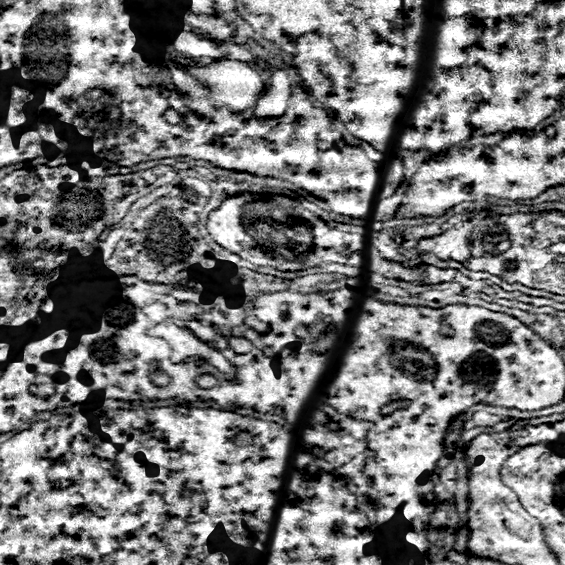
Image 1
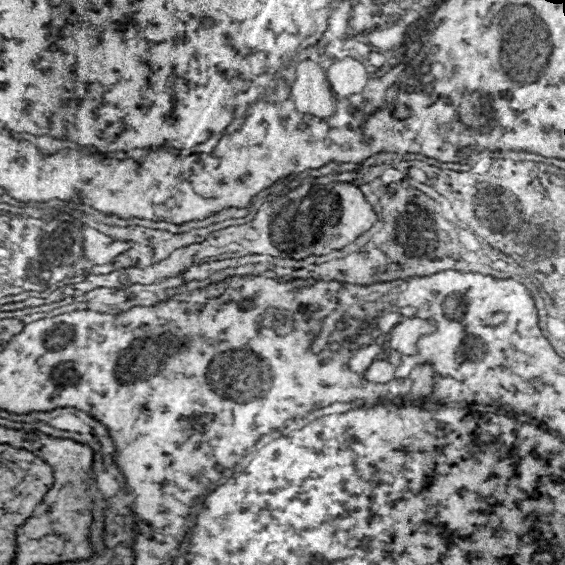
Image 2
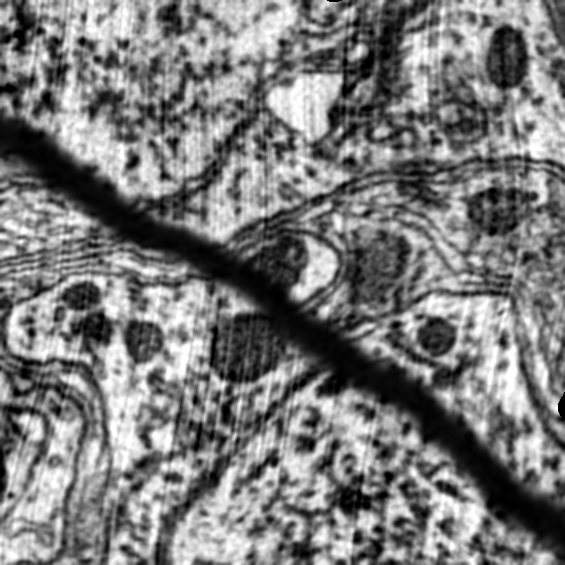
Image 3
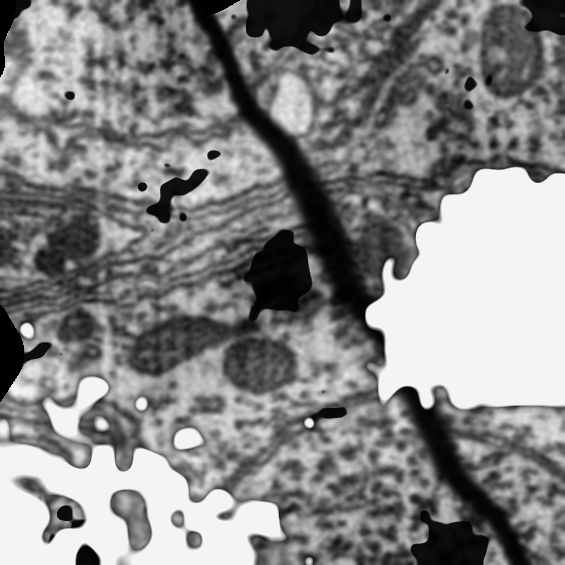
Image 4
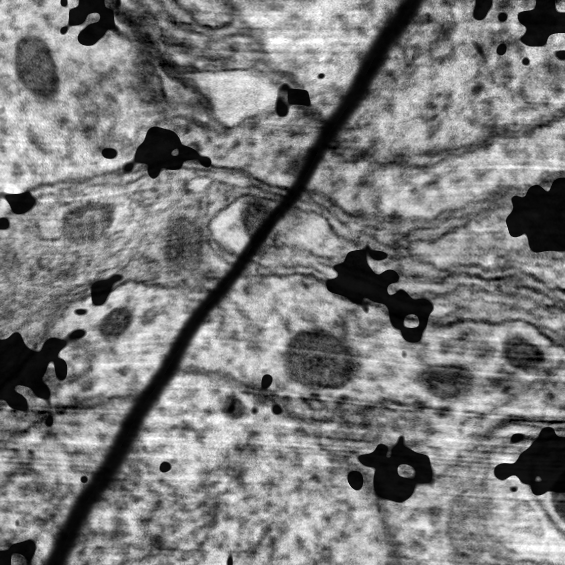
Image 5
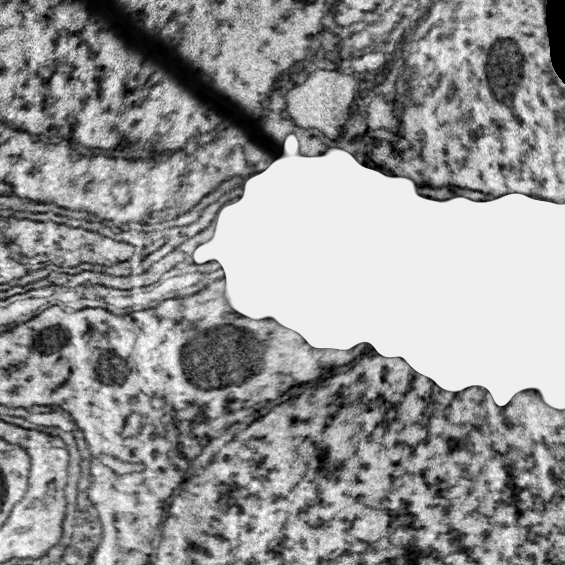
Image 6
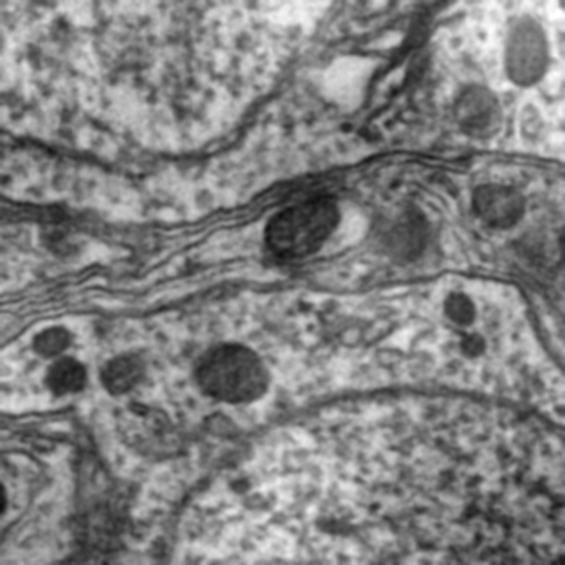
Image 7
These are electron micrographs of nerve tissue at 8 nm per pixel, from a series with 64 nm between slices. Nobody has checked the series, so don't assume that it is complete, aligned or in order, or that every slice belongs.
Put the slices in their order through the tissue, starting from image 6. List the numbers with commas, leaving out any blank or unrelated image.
6, 5, 3, 7, 1, 2, 4

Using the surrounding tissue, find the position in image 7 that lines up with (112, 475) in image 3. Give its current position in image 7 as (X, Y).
(109, 484)

